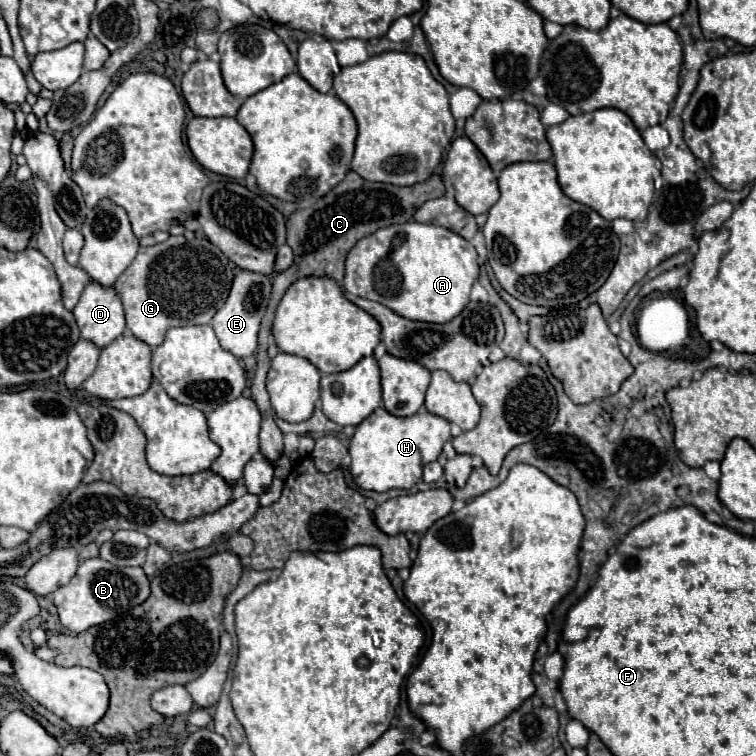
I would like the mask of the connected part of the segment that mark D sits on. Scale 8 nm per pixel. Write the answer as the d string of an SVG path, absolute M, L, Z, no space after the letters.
M94 282L86 286L72 314L80 328L80 336L100 350L116 340L126 328L124 310L114 288L98 288Z

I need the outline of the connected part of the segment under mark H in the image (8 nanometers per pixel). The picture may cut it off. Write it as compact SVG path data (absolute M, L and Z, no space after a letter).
M376 408L364 422L356 426L356 432L350 440L348 452L352 458L350 472L354 476L354 482L358 488L374 490L374 492L386 492L392 488L412 488L422 478L422 468L428 462L434 462L444 442L452 438L450 434L450 422L428 414L426 410L398 418L386 412L384 408Z

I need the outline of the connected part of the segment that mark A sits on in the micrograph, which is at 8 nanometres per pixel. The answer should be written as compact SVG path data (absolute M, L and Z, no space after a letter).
M415 221L392 224L364 236L348 252L342 284L346 292L386 304L408 320L444 324L470 302L470 288L478 278L476 258L474 246L448 228Z

